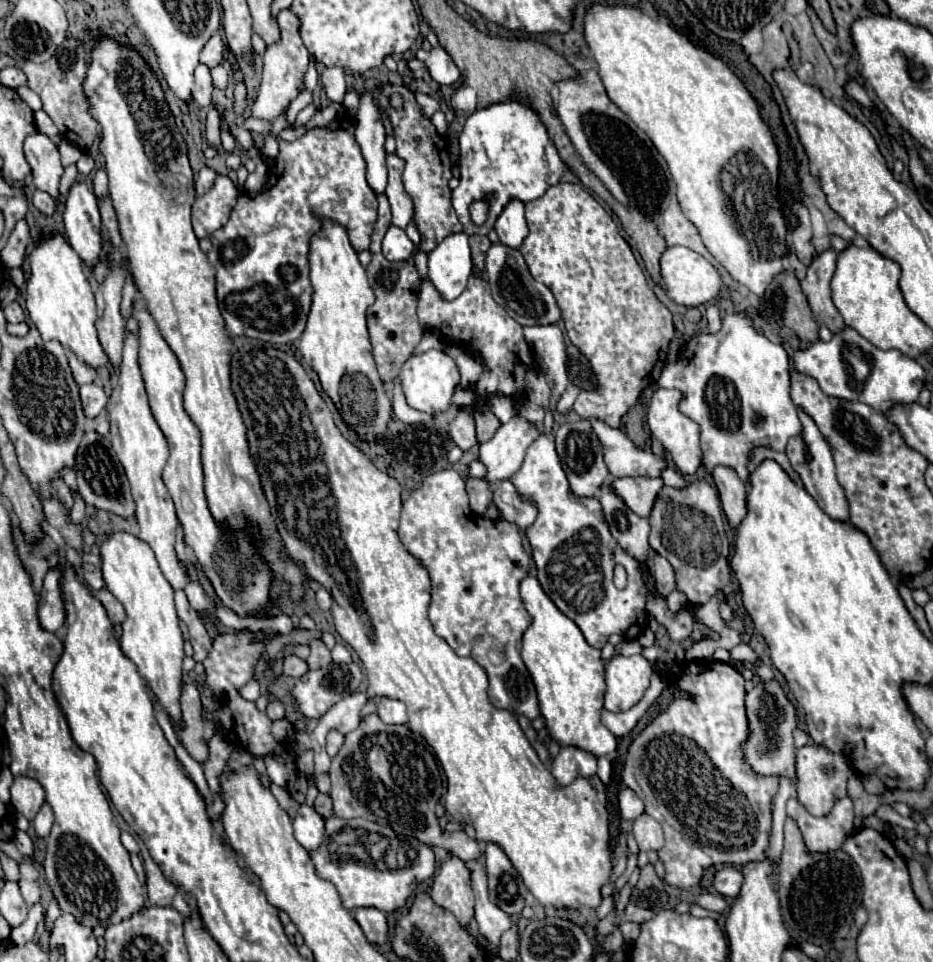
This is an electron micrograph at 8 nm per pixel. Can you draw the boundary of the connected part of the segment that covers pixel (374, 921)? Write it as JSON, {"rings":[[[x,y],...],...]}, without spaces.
{"rings":[[[354,908],[350,912],[360,924],[364,936],[372,944],[384,944],[388,940],[388,920],[378,908]]]}

